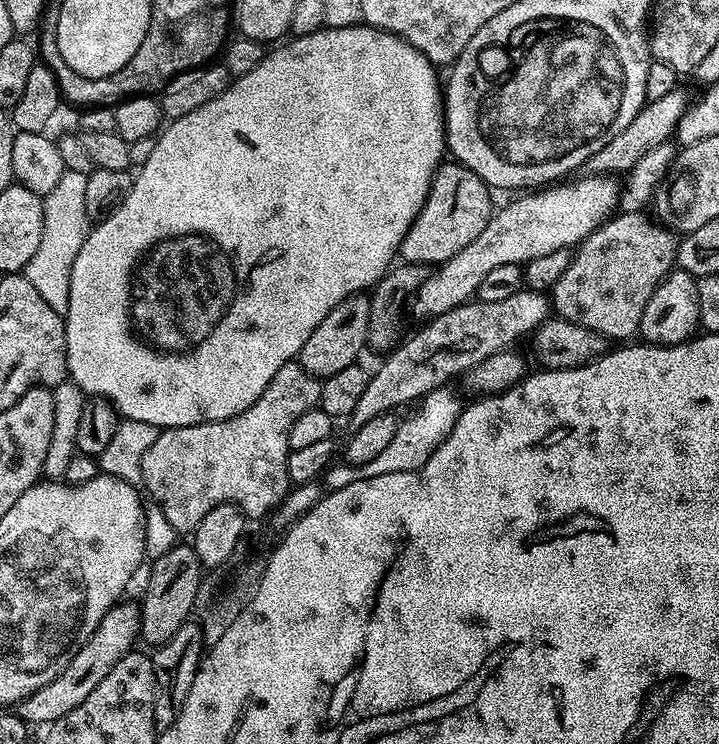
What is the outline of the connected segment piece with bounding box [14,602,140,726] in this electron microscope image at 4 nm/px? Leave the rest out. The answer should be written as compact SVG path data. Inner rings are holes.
M117 602L113 608L106 610L106 614L102 614L102 622L98 622L94 634L90 634L90 638L80 647L78 654L74 654L58 678L34 690L34 694L15 705L17 716L22 717L29 726L47 726L70 714L74 706L82 706L82 702L86 702L86 697L94 691L94 686L98 686L98 682L102 682L102 678L106 678L106 674L110 674L110 670L114 670L114 666L118 666L122 657L133 651L140 640L140 604L124 603Z

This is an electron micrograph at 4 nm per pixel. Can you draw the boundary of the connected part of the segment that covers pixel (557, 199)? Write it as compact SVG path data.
M584 174L581 177L581 180L569 179L521 195L524 196L521 200L510 201L501 212L500 209L493 211L482 234L464 250L441 263L416 289L414 301L425 312L425 317L441 316L459 304L469 303L476 296L482 278L486 278L494 266L523 266L541 254L579 245L591 232L595 232L617 211L622 188L620 184L615 184L612 176Z

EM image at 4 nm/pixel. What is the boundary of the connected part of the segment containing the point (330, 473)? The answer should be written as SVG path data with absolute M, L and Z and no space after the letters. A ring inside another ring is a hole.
M445 386L435 388L433 392L427 392L424 399L415 405L416 413L399 421L394 430L394 438L378 454L378 458L370 458L370 462L353 466L347 462L336 462L323 473L322 481L325 489L337 492L342 490L346 485L353 484L366 478L378 478L378 474L402 474L403 472L419 472L434 454L434 450L454 430L454 422L458 422L462 411L462 403L451 392L451 387Z

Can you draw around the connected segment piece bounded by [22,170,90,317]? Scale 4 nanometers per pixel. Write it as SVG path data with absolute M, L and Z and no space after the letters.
M64 171L54 190L43 197L42 242L25 265L22 274L42 294L42 298L60 316L67 317L70 306L70 274L74 270L74 258L82 250L90 231L90 219L86 210L85 191L88 174Z

